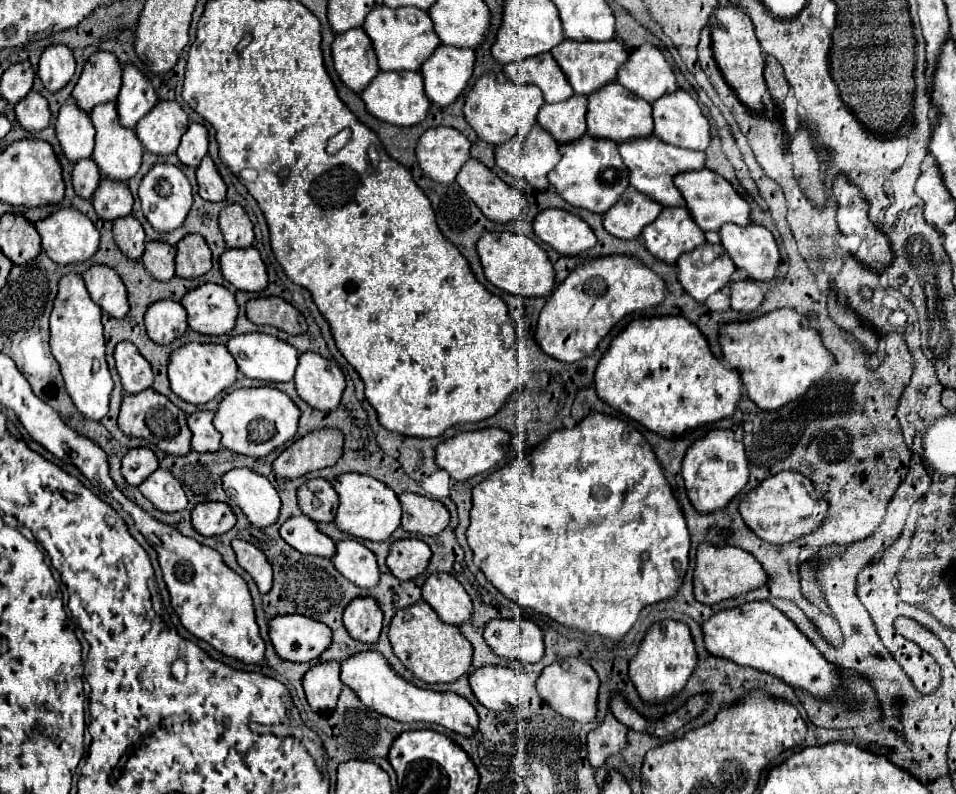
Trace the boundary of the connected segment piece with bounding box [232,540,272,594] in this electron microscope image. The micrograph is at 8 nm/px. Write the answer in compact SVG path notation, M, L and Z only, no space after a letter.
M232 540L232 548L236 552L238 564L252 576L260 594L266 594L272 588L272 568L266 556L254 544L244 540Z

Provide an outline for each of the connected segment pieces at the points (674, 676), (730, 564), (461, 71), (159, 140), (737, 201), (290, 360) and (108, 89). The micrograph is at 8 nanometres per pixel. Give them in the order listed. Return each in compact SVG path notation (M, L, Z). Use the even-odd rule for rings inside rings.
M664 620L652 624L646 638L640 644L638 654L630 660L630 680L636 686L642 702L646 704L658 704L668 702L676 694L680 694L686 688L688 676L696 670L696 648L694 640L690 636L690 628L684 622L676 620Z
M700 544L696 554L696 570L694 570L694 594L702 604L718 604L722 600L744 596L752 590L758 590L766 584L766 572L760 562L734 546L712 548L712 544Z
M440 44L420 68L428 100L440 108L456 102L472 78L474 60L476 56L470 48L450 48Z
M158 102L136 126L136 136L144 148L156 156L174 154L182 134L188 130L188 116L178 102Z
M704 168L700 172L678 174L674 184L680 190L680 194L684 196L686 208L690 210L690 216L694 218L694 222L704 232L720 232L720 228L728 222L738 224L738 226L748 226L750 224L750 206L748 206L748 202L732 188L732 184L728 180L714 174L712 170Z
M240 334L230 338L226 348L232 352L234 360L240 366L240 372L248 378L256 378L262 382L292 382L294 372L298 368L298 352L290 344L278 340L270 334Z
M110 52L92 54L72 90L74 104L88 114L98 104L114 102L122 84L120 76L122 68L114 54Z

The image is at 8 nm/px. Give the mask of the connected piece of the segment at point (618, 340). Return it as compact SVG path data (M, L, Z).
M682 316L632 320L628 328L612 340L608 352L600 360L594 386L600 400L664 438L682 436L688 430L698 430L700 426L730 418L736 412L736 404L742 400L744 390L740 372L724 368L712 354L704 334Z

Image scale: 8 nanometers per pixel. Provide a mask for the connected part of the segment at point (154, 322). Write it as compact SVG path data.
M174 300L154 302L144 316L146 332L156 344L172 344L188 330L188 314L184 306Z

